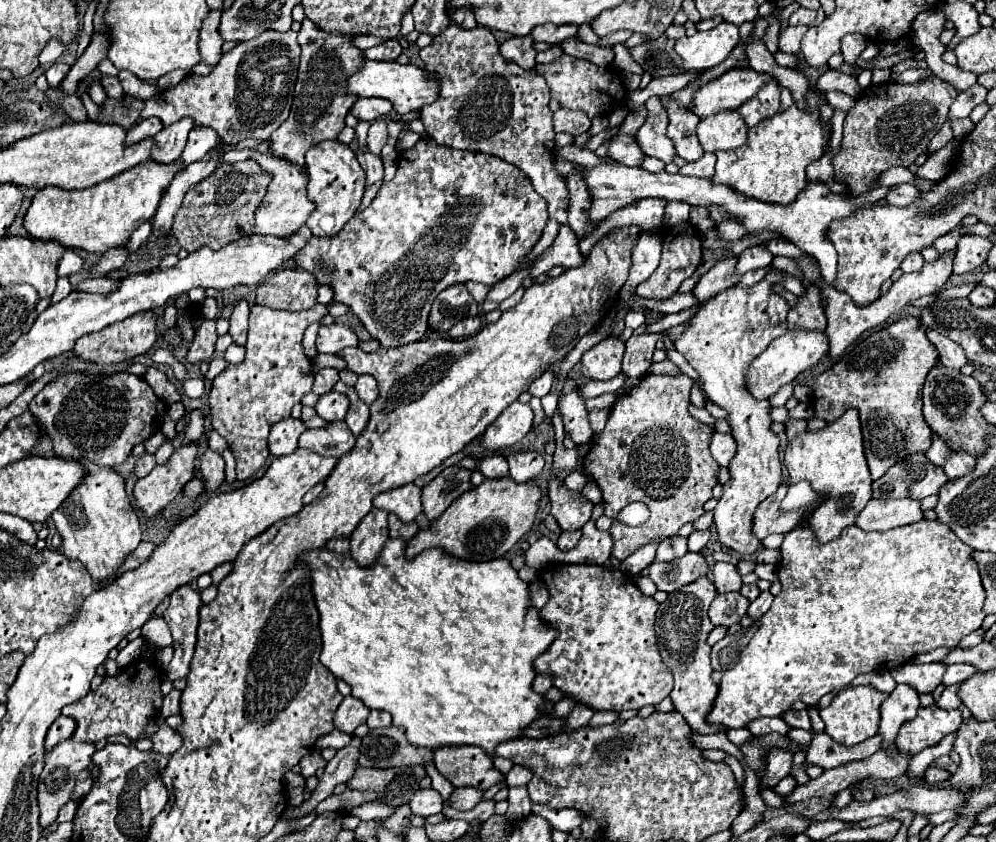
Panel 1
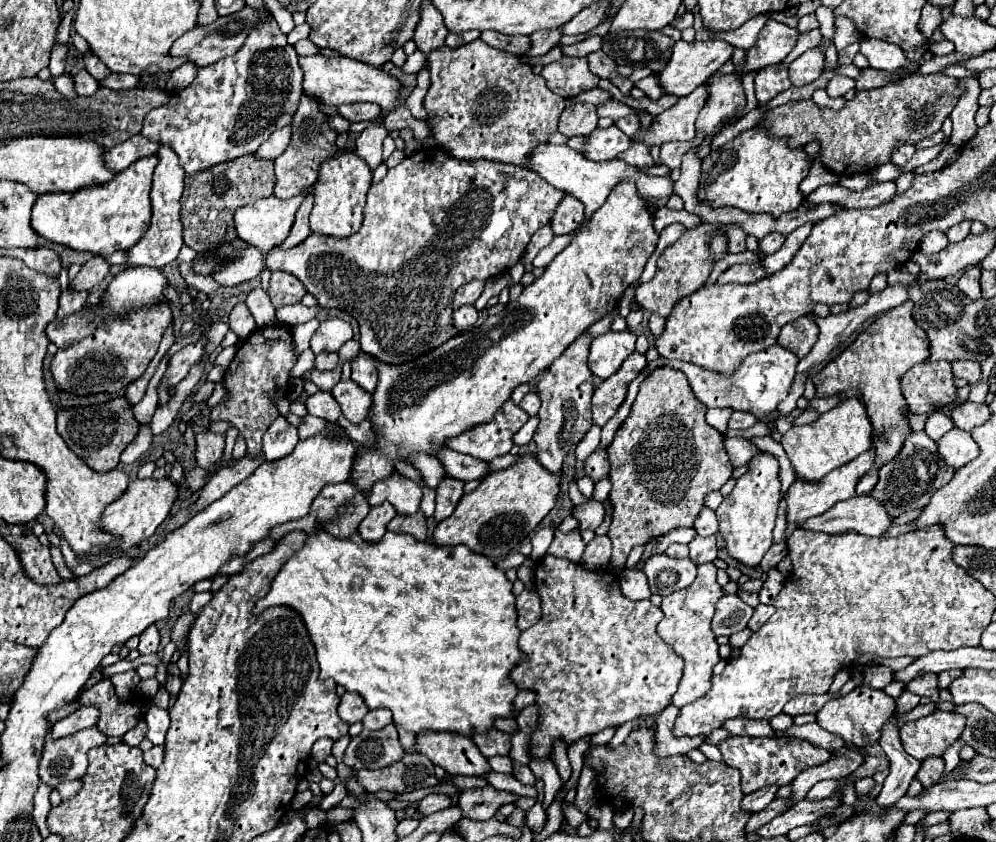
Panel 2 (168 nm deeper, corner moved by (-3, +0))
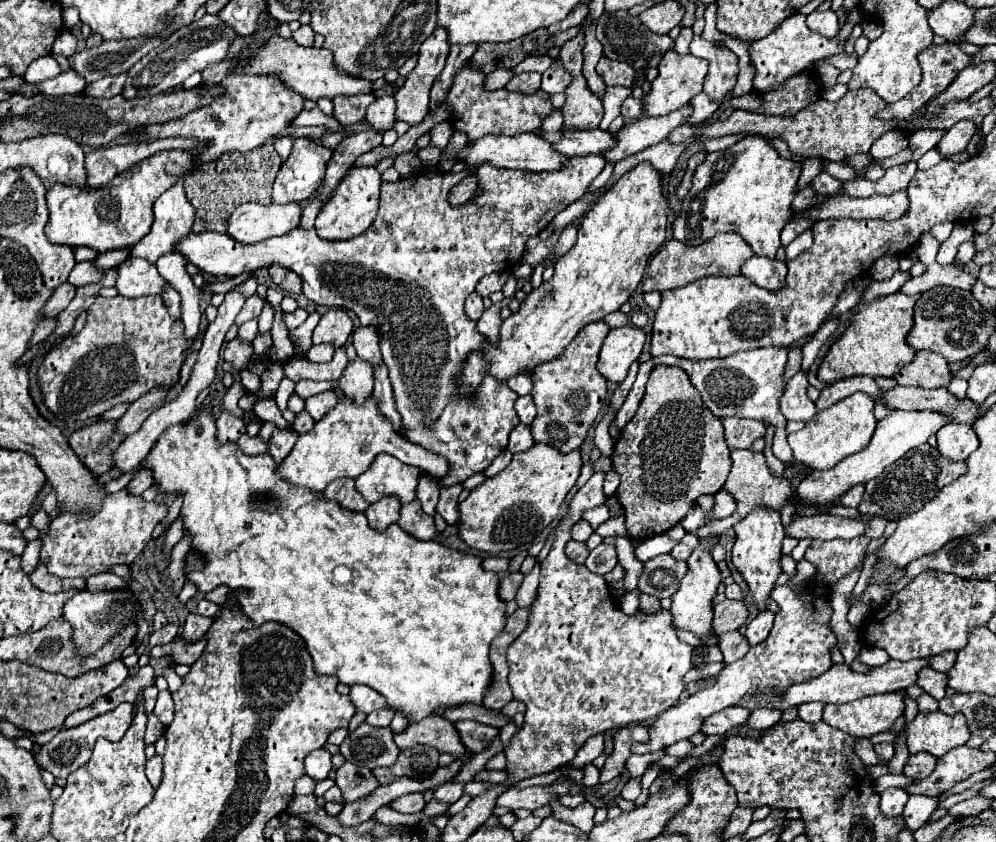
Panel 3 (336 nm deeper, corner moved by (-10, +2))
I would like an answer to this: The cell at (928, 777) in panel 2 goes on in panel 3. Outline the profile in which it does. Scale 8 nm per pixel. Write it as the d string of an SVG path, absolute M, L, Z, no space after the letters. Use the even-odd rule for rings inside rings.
M915 753L915 755L909 755L905 767L903 767L903 773L911 779L925 779L931 775L931 771L935 769L935 757L933 755L927 755L927 753Z

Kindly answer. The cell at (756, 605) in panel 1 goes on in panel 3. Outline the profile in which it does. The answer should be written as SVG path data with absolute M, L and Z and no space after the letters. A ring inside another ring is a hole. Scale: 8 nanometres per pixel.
M763 611L759 613L749 625L747 625L747 631L745 631L745 637L749 641L751 647L763 643L763 639L767 639L771 627L773 627L773 613L771 611Z

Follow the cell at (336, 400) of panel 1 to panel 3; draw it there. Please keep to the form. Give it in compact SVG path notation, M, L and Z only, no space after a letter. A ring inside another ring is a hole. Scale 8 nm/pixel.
M335 391L317 393L317 395L305 399L305 411L307 411L315 421L319 421L321 417L327 415L329 409L335 407L335 403L337 403L337 395L335 395Z

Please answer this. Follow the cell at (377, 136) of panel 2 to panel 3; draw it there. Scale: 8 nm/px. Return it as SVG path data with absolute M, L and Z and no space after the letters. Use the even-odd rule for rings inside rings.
M381 95L367 107L367 123L375 129L391 129L395 123L395 99L391 95Z

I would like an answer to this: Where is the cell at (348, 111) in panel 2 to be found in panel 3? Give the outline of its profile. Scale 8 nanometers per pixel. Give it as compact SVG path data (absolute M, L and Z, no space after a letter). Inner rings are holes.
M373 93L353 95L353 97L335 97L333 99L333 117L343 125L351 127L365 119L365 109L375 101Z

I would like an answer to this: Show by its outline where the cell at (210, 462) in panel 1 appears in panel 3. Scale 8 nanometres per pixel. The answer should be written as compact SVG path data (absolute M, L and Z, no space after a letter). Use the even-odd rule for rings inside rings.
M221 411L221 415L217 417L217 439L221 443L231 443L237 441L243 433L245 433L243 419L229 411Z

